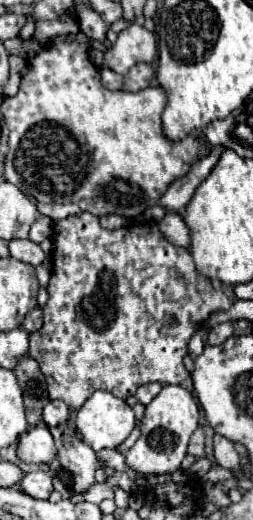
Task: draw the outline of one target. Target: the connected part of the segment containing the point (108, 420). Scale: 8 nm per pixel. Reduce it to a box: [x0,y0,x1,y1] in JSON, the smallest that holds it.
[76,390,136,450]

